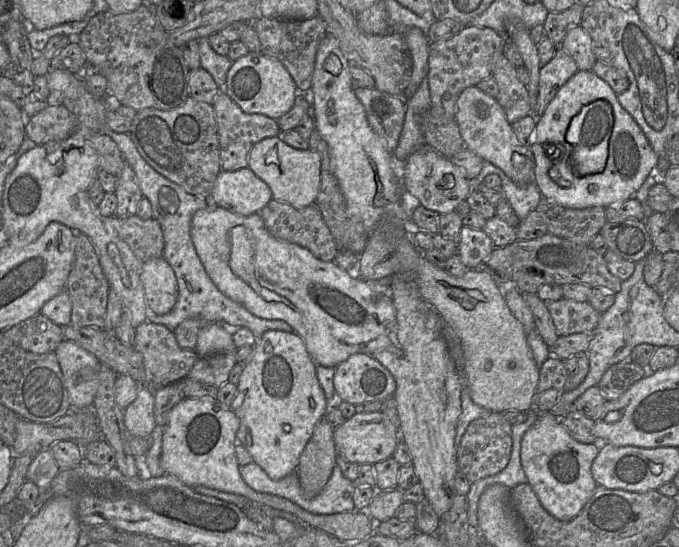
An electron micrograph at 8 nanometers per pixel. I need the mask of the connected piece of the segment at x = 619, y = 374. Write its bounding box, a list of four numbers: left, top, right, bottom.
[597,358,646,401]

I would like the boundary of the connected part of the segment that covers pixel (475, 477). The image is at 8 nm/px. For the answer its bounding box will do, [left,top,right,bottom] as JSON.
[457,412,512,483]

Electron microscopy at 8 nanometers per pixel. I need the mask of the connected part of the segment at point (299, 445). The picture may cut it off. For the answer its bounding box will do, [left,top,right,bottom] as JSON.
[230,330,327,481]

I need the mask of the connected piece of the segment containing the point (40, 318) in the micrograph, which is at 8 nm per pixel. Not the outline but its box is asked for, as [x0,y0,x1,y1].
[3,313,65,354]

